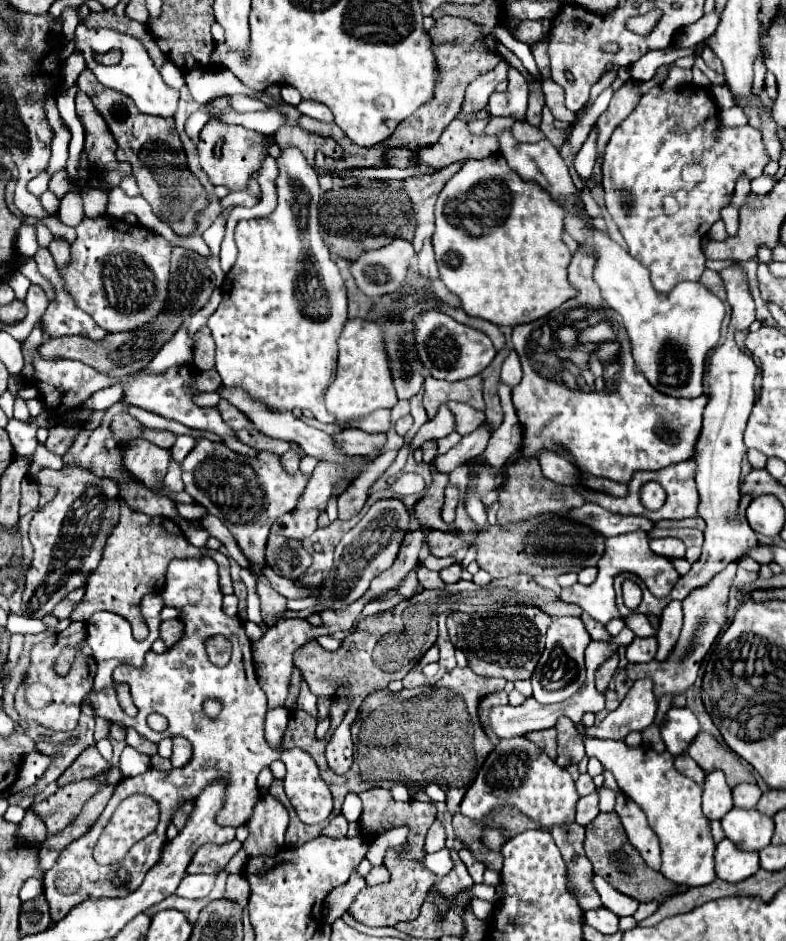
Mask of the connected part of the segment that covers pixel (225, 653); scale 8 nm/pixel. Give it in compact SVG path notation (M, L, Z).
M225 636L207 638L205 648L207 648L207 654L209 654L211 662L217 664L217 666L225 666L231 658L231 642Z

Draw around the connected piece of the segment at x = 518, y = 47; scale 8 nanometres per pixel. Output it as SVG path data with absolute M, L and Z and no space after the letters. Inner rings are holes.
M513 40L511 44L509 44L509 50L523 62L523 66L527 68L527 72L531 72L533 76L537 76L537 80L541 80L541 74L539 74L539 70L537 70L537 66L535 66L535 60L533 60L533 54L531 54L531 48L527 46L527 44L523 44L523 42L517 42L517 40Z

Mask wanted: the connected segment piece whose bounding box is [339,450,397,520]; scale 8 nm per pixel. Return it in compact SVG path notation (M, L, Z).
M385 450L379 458L375 458L373 464L367 466L367 470L349 486L349 490L339 498L339 520L349 520L355 514L361 512L369 498L369 488L375 484L375 480L393 464L397 452Z

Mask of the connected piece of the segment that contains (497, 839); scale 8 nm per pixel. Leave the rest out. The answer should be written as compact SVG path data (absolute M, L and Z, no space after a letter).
M485 828L485 830L483 830L483 842L485 842L489 848L497 850L497 848L501 848L501 846L503 846L505 838L501 836L501 832L499 832L499 830L495 830L495 828Z

